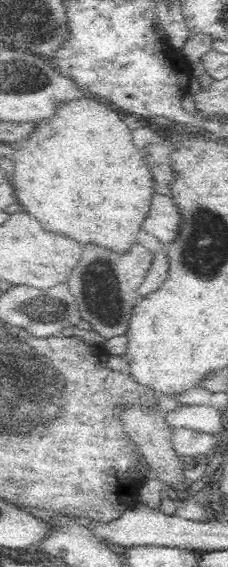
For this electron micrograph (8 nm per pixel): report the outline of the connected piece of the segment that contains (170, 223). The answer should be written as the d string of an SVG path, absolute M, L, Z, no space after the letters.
M161 188L154 190L151 193L151 202L149 202L147 216L141 222L141 228L145 232L149 232L151 236L155 236L163 244L169 244L175 238L177 224L179 224L177 210L175 210L175 206L171 204L169 198Z

